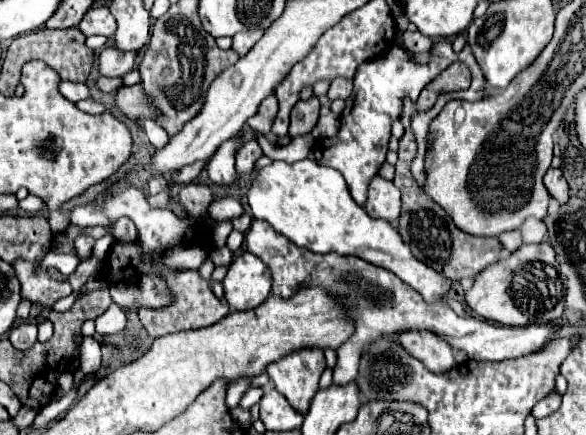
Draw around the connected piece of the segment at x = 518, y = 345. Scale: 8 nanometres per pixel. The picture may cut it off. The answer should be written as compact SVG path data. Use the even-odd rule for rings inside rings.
M252 220L252 226L246 236L248 250L262 258L264 264L272 272L272 296L290 298L300 288L320 286L324 288L350 316L354 324L354 334L336 350L336 366L334 366L334 384L348 384L358 374L358 364L362 352L378 340L386 336L394 336L408 330L430 330L442 340L446 340L454 352L466 352L470 360L508 360L532 354L538 350L554 332L558 324L530 324L530 326L498 326L480 318L460 318L446 304L428 304L422 300L418 292L414 292L406 282L402 282L394 272L386 268L374 266L356 256L338 256L330 254L314 254L306 248L298 248L286 236L274 232L270 224L264 220Z

